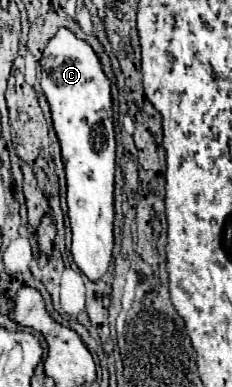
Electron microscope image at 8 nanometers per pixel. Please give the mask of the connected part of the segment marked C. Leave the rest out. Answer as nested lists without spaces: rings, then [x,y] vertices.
[[[60,29],[46,45],[42,59],[40,87],[50,105],[54,131],[60,141],[66,171],[66,201],[72,227],[72,259],[78,269],[98,281],[112,259],[114,221],[114,127],[110,81],[102,71],[92,47],[72,31]]]

